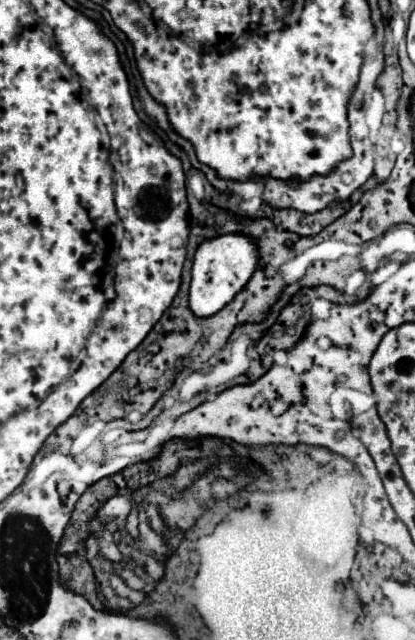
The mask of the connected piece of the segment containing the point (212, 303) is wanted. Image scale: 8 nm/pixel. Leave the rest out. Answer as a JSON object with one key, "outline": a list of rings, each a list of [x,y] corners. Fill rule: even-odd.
{"outline":[[[243,233],[219,235],[213,239],[205,239],[193,259],[193,279],[189,287],[189,309],[195,317],[211,317],[221,311],[233,297],[247,285],[259,261],[257,241]]]}

